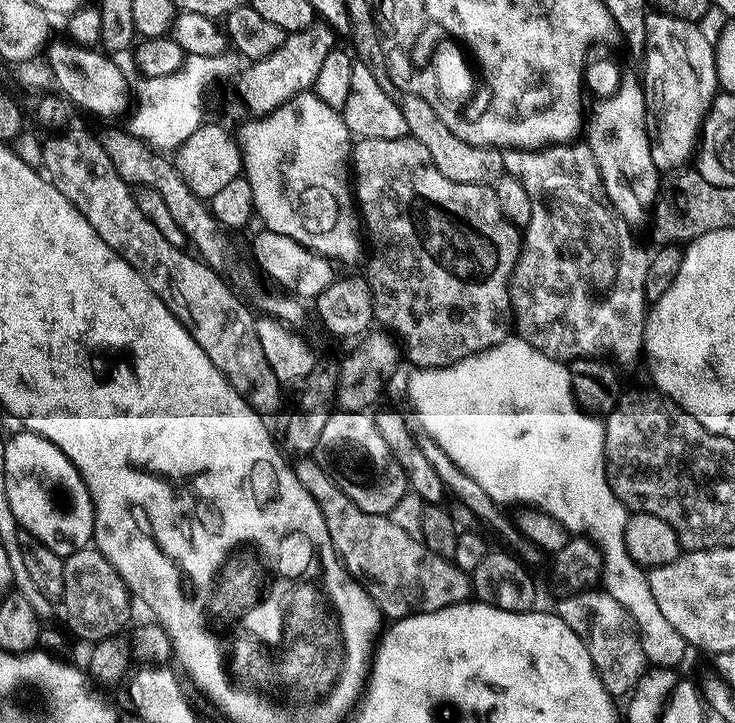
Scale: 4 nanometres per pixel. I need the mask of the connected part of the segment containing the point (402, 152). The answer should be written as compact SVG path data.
M409 135L402 138L357 139L350 154L350 168L354 173L354 199L362 217L363 227L366 229L366 240L367 243L368 240L372 243L372 257L368 260L366 279L372 292L374 320L381 329L387 330L399 341L406 360L413 364L411 367L416 370L445 368L456 364L459 360L467 359L468 356L477 356L480 352L485 352L488 348L507 340L514 328L510 281L516 261L520 259L522 232L502 214L495 191L487 184L450 182L450 178L446 178L446 174L442 174L442 170L434 166L426 146L422 146L422 142L413 140Z

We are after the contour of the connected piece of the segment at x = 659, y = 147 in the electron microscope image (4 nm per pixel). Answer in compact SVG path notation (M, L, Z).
M659 10L649 11L645 18L642 87L645 96L660 99L656 132L654 128L650 136L654 166L659 170L671 170L689 163L708 107L718 95L716 49L713 41L708 41L696 28L699 27L691 20L679 20Z

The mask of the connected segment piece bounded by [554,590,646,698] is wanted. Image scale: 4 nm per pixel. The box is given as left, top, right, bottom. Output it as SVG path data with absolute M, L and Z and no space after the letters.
M580 590L568 595L572 596L554 605L556 615L562 618L562 622L566 622L566 626L570 626L570 630L574 630L574 634L584 639L598 678L609 696L627 697L646 671L642 642L630 614L626 614L626 610L603 590Z

